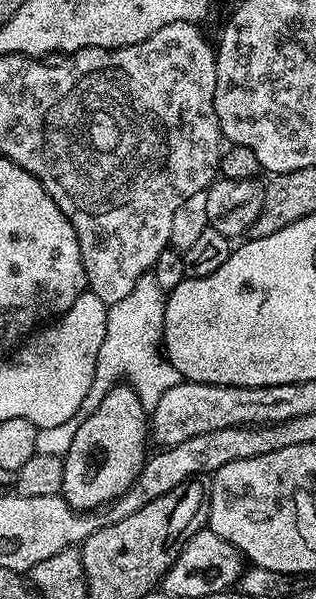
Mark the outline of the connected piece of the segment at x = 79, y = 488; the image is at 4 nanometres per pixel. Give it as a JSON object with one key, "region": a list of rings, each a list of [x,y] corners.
{"region":[[[117,385],[102,397],[98,409],[78,425],[74,441],[65,455],[62,494],[76,511],[94,511],[112,503],[132,487],[146,458],[144,442],[150,439],[150,419],[146,409],[127,385]]]}

